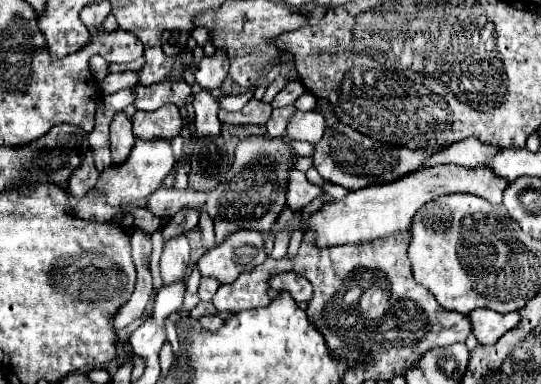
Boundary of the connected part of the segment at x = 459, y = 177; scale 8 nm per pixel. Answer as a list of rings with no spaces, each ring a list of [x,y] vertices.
[[[435,165],[429,169],[417,169],[401,179],[395,179],[391,183],[375,183],[369,187],[361,187],[355,191],[347,191],[345,197],[333,199],[323,203],[323,207],[313,213],[307,219],[301,219],[301,209],[291,209],[289,205],[279,213],[273,231],[265,231],[263,239],[277,237],[279,231],[313,231],[315,235],[315,247],[333,247],[333,245],[345,245],[345,243],[367,243],[377,237],[385,237],[395,231],[407,231],[411,225],[413,215],[423,207],[425,203],[445,195],[445,193],[473,193],[489,203],[501,203],[503,192],[508,186],[506,179],[493,175],[487,167],[475,167],[467,169],[461,165]]]

